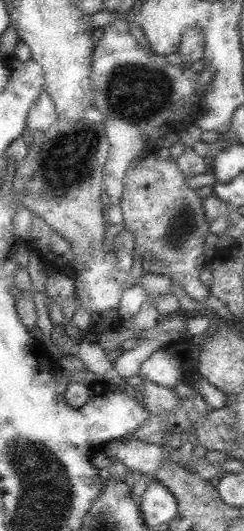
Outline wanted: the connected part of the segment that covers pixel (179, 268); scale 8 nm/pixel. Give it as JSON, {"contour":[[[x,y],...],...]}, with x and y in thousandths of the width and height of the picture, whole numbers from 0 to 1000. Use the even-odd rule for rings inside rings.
{"contour":[[[619,288],[537,307],[537,318],[516,322],[504,335],[508,354],[492,373],[504,420],[512,431],[553,446],[553,471],[578,484],[627,484],[660,497],[643,508],[668,520],[725,529],[754,550],[807,571],[836,569],[865,546],[816,524],[824,507],[852,484],[848,469],[832,463],[861,443],[828,373],[799,354],[766,347],[750,324],[717,303],[656,299]]]}

